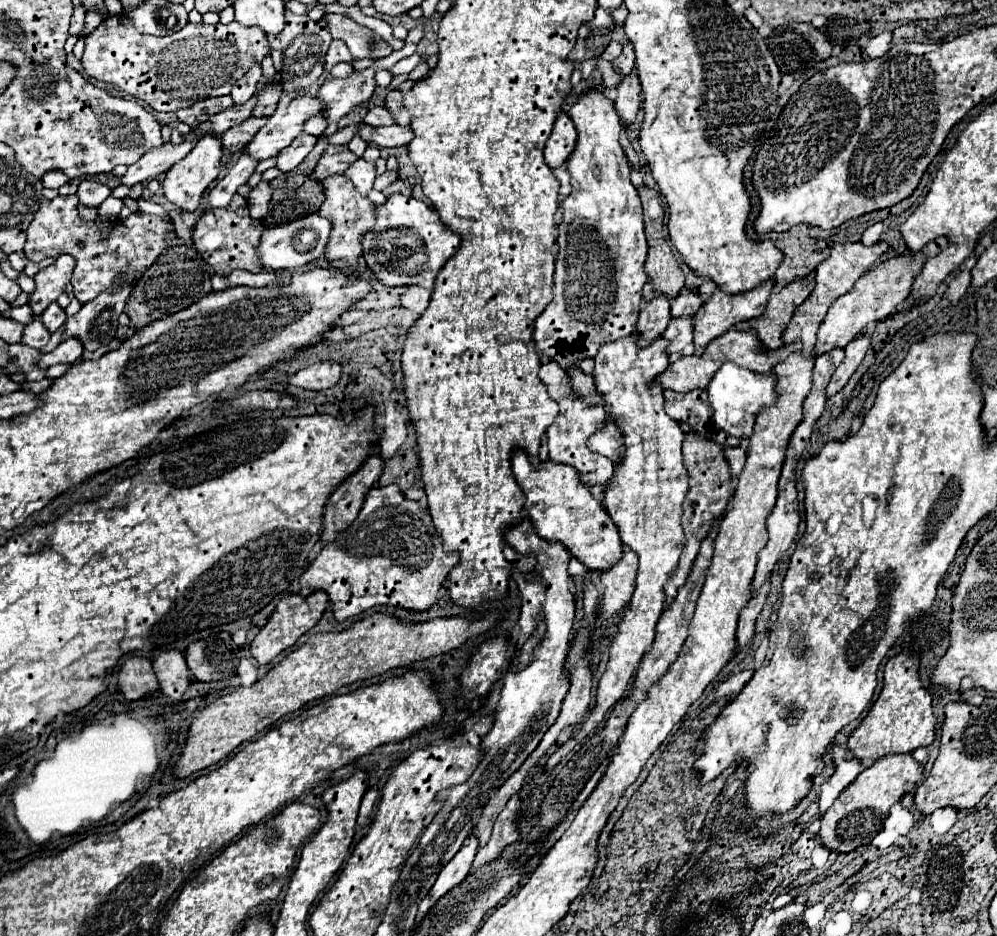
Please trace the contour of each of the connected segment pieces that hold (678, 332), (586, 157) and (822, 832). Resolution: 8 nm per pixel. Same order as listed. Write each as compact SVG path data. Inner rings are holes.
M693 317L671 319L663 337L669 339L669 353L681 353L693 341Z
M597 87L581 93L569 117L577 129L577 143L571 159L567 161L567 171L571 173L573 191L561 203L563 221L557 227L557 263L553 275L553 301L535 321L535 345L539 351L555 359L563 369L575 365L575 361L595 357L599 347L621 339L633 331L641 311L641 289L647 283L643 271L647 259L647 241L643 233L643 213L637 189L629 181L627 157L619 145L621 119L617 117L615 103Z
M909 753L905 755L887 755L879 759L871 769L865 769L857 775L855 783L835 799L835 803L821 817L821 829L817 833L821 845L831 851L849 853L859 845L869 845L869 841L881 831L883 819L889 813L889 807L909 793L923 777L923 765L917 763Z

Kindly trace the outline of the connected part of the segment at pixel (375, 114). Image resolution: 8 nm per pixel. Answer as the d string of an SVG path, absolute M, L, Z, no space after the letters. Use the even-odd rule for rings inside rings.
M371 107L367 115L363 117L363 123L369 123L373 127L383 127L383 125L395 125L395 117L387 107Z

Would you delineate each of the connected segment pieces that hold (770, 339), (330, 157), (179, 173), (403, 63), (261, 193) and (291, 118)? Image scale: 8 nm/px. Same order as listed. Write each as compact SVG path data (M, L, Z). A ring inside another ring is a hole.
M805 279L785 285L779 293L773 293L769 297L769 303L763 315L749 321L741 321L735 325L735 329L737 331L753 329L757 331L757 337L765 349L769 351L779 349L783 345L781 333L787 327L795 307L801 305L811 291L813 291L813 281L805 281Z
M327 145L327 149L323 151L321 159L315 165L313 177L323 181L329 175L343 173L353 161L357 161L357 155L351 153L347 145Z
M203 135L203 139L199 139L199 143L189 151L189 155L185 159L181 159L179 163L175 163L163 179L163 193L165 197L179 205L185 211L193 211L199 205L199 199L203 195L203 191L207 189L207 185L219 175L219 167L221 167L221 155L223 155L223 145L221 139L217 135Z
M413 53L411 57L407 57L407 59L401 59L393 69L391 69L391 73L393 75L399 75L399 73L411 73L419 63L421 63L423 59L417 55L417 53Z
M261 181L255 189L251 189L251 195L249 195L249 215L253 219L263 219L269 211L269 199L271 199L271 187L269 183Z
M289 95L281 97L277 111L267 119L251 143L245 147L245 155L251 155L255 161L275 157L283 147L287 147L299 133L305 119L319 115L323 103L311 95Z

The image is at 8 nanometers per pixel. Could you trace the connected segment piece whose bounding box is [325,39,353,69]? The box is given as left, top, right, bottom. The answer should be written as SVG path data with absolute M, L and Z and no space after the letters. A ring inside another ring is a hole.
M331 41L331 45L329 45L329 51L327 51L327 55L325 55L325 67L327 69L331 69L335 63L339 63L339 61L353 61L351 59L351 53L347 51L347 45L343 43L343 41Z

